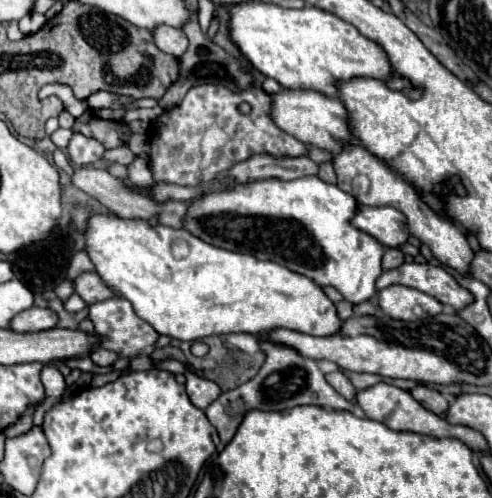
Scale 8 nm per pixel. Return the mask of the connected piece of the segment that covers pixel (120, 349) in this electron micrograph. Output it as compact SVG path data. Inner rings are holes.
M110 298L104 302L96 302L90 306L90 320L94 322L94 332L102 338L102 346L118 352L120 356L132 356L130 370L148 370L152 360L148 354L154 350L154 342L158 340L156 330L134 314L134 308L126 298Z

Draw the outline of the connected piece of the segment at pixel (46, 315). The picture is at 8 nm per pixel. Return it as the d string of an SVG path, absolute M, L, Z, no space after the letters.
M32 306L14 318L10 322L10 328L14 332L40 332L40 330L50 330L56 324L58 324L58 314L54 310Z

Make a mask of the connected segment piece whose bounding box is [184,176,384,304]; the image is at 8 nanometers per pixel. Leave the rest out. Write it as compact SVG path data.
M318 176L296 178L290 182L270 178L252 184L234 184L230 190L206 194L204 198L200 196L192 200L192 206L188 208L184 220L184 228L200 240L218 248L254 254L254 258L258 260L266 260L268 256L268 260L312 278L318 286L334 286L348 302L360 304L376 294L374 282L382 274L380 264L384 256L384 246L374 236L358 230L352 224L354 214L358 214L358 206L360 204L352 194L340 190L334 184L322 182Z

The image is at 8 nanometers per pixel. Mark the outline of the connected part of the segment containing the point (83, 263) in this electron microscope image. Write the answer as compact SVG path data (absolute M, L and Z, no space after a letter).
M82 248L82 250L78 250L78 252L72 256L72 262L70 262L70 268L68 268L68 272L66 272L66 278L76 278L78 274L90 272L90 270L94 270L94 264L90 262L90 258L88 258L88 254L86 254L86 248Z

